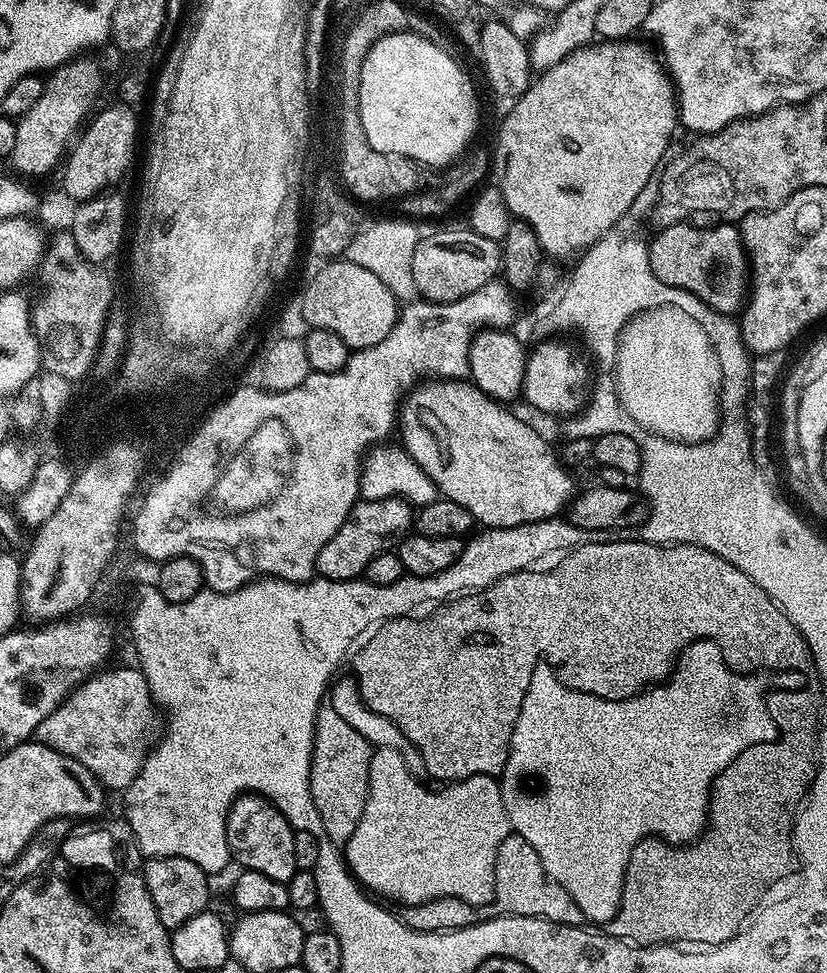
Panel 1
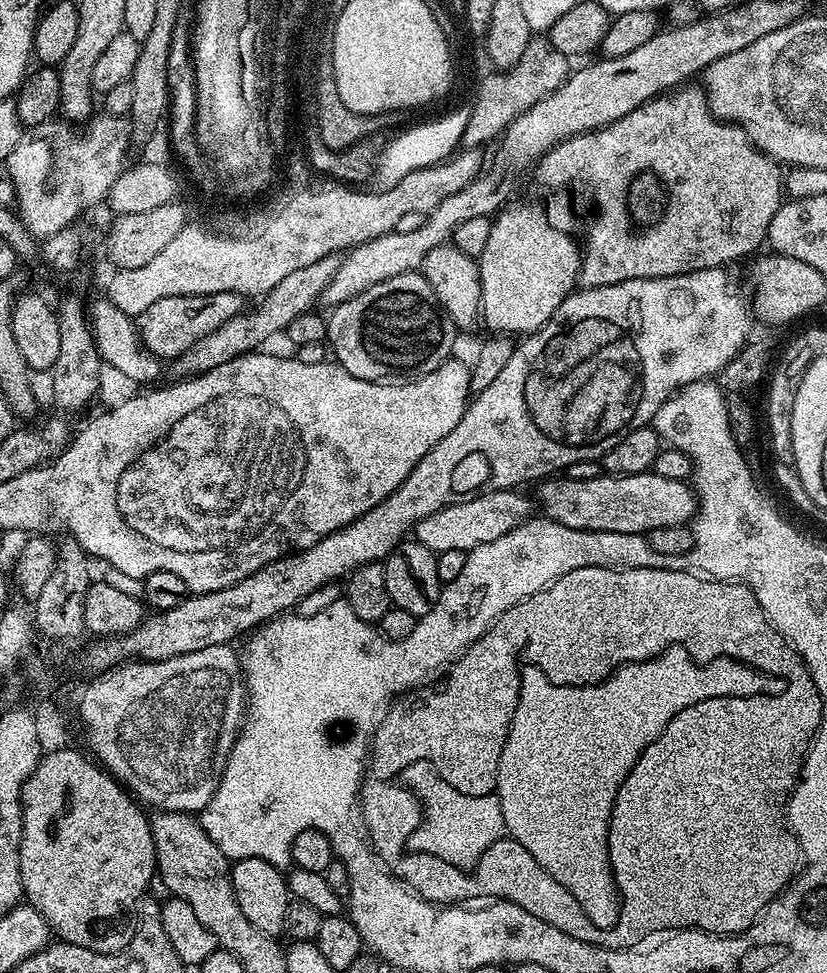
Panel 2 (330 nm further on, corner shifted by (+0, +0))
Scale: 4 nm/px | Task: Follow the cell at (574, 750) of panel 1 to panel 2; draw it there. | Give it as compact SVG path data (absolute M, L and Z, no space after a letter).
M672 644L649 660L624 664L599 684L581 688L550 682L540 667L530 663L519 669L519 677L518 706L498 762L494 791L502 806L507 835L525 847L554 882L562 882L562 886L578 898L578 906L586 910L586 918L590 918L594 926L615 929L620 921L622 901L616 891L616 879L612 877L612 861L608 858L608 823L614 798L642 750L646 750L646 746L666 730L670 718L686 710L686 706L703 704L715 696L776 696L786 682L781 676L768 676L749 664L725 656L697 662L683 644Z

